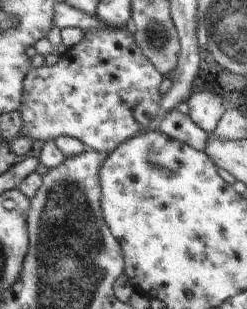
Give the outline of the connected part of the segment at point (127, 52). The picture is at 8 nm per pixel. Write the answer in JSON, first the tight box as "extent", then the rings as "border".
{"extent":[20,29,164,153],"border":[[[98,29],[84,33],[82,41],[70,51],[66,49],[64,55],[60,55],[60,61],[54,63],[54,67],[42,67],[32,69],[26,75],[26,89],[24,89],[24,101],[22,101],[22,117],[24,127],[20,137],[30,137],[34,141],[56,141],[58,137],[72,137],[82,141],[90,147],[90,151],[96,153],[112,153],[118,145],[132,139],[140,129],[148,127],[150,121],[158,113],[158,85],[164,79],[162,73],[154,69],[154,65],[144,57],[144,53],[134,43],[134,37],[124,31],[112,31],[112,29]]]}

